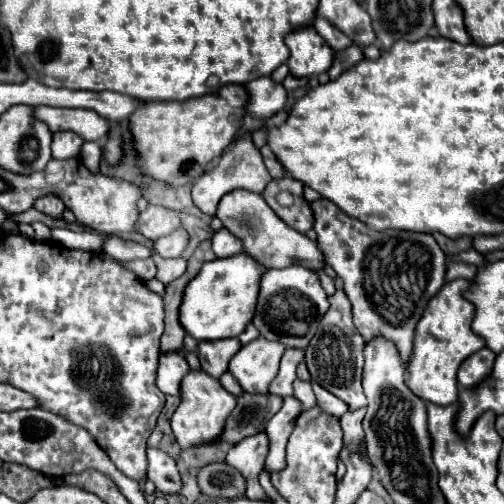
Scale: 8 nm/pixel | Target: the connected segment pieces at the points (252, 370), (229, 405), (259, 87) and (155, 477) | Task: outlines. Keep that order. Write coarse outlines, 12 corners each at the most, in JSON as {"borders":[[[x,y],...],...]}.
{"borders":[[[260,336],[228,370],[246,392],[268,392],[284,344]],[[202,370],[172,416],[180,448],[216,442],[236,398]],[[270,76],[246,84],[248,112],[270,118],[286,104],[286,90]],[[148,448],[148,480],[164,494],[182,490],[174,458]]]}

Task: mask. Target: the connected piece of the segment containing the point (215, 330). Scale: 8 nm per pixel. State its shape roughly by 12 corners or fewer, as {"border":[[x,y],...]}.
{"border":[[244,252],[206,262],[184,292],[196,340],[240,336],[262,272]]}

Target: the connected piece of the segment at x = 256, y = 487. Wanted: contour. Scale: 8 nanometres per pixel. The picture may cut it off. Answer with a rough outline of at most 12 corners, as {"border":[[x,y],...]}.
{"border":[[244,438],[226,454],[226,462],[244,476],[246,498],[262,500],[258,482],[268,438]]}

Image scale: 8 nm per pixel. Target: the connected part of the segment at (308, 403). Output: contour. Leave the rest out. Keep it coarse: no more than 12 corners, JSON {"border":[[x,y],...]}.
{"border":[[296,380],[294,398],[302,412],[314,408],[316,396],[310,382]]}

